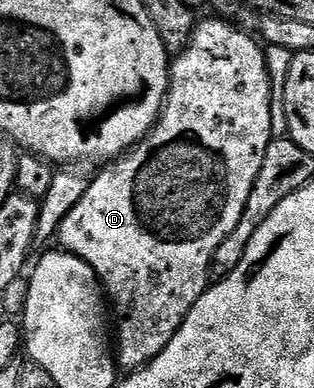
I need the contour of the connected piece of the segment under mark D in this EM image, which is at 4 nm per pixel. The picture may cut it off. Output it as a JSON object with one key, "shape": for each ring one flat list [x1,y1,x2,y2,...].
{"shape":[[207,18,198,23,191,31,191,38,186,46,174,55,171,62,171,79,167,88,167,98,163,101,163,112,155,122,151,131,132,146,130,150,119,155,113,162,108,162,96,178,92,177,87,184,85,196,81,196,73,212,61,220,61,228,57,235,57,242,69,254,76,254,89,268,93,268,95,275,105,291,106,301,113,311,113,330,119,333,117,342,117,362,124,371,134,372,166,348,169,340,173,340,175,333,181,328,185,316,197,304,197,300,209,285,209,275,215,260,217,248,237,228,241,216,245,212,245,204,249,200,249,192,253,192,253,184,257,180,257,172,261,172,261,164,265,164,265,152,271,143,271,129,273,128,273,112,271,111,271,81,267,71,267,55,264,47,252,35,244,32,238,25,230,26,219,18]]}

